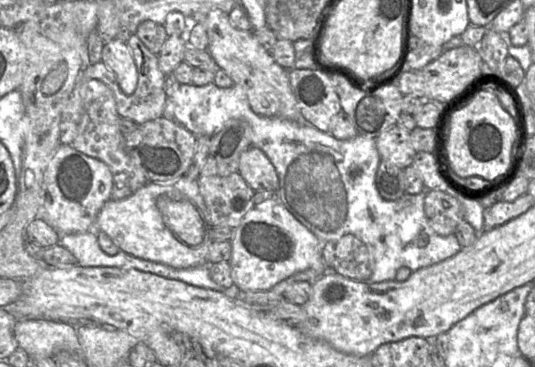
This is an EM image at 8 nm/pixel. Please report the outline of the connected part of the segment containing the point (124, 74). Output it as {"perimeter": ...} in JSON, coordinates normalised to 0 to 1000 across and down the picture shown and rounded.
{"perimeter":[[[219,106],[196,117],[189,169],[215,199],[222,232],[234,256],[243,259],[252,248],[258,223],[258,196],[237,117]]]}

